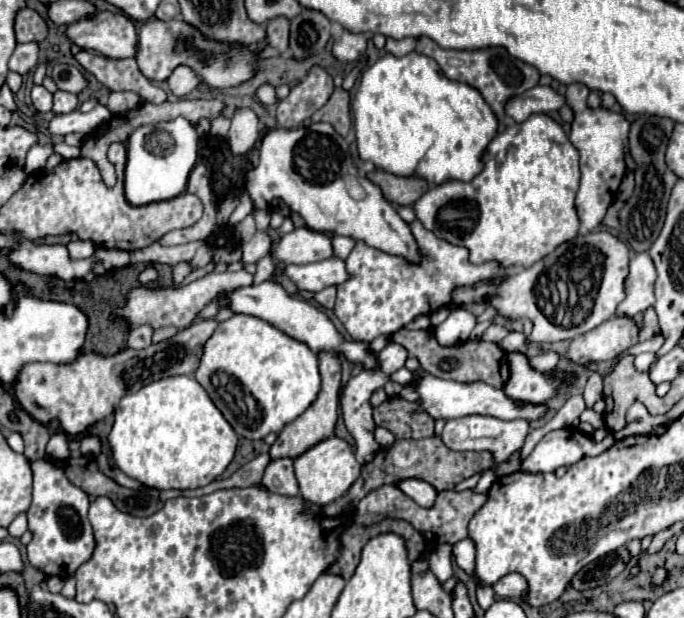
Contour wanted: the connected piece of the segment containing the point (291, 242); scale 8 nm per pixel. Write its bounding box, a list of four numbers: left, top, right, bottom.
[272,228,332,266]

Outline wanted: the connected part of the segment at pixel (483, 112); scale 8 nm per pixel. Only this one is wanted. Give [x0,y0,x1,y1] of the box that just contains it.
[352,52,498,182]

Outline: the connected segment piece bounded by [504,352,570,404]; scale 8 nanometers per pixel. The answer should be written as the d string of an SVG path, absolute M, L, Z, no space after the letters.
M518 352L508 354L508 366L510 366L510 378L504 386L504 392L516 404L546 402L558 390L562 380L570 380L570 378L550 380L546 374L532 370L528 366L526 356Z

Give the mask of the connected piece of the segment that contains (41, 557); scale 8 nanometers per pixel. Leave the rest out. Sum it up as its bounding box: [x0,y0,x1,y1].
[26,460,94,580]

